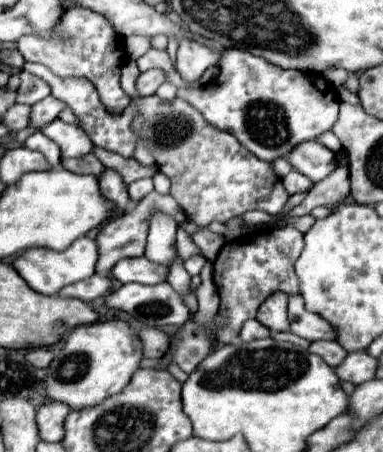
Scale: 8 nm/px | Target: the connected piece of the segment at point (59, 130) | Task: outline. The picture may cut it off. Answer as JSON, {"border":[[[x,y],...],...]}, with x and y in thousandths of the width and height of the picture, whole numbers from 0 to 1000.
{"border":[[[146,261],[125,279],[115,279],[110,296],[125,301],[131,310],[141,310],[157,323],[162,354],[214,350],[214,345],[225,345],[245,332],[240,310],[230,305],[230,296],[214,283],[204,283],[193,274],[172,274],[157,261]]]}

